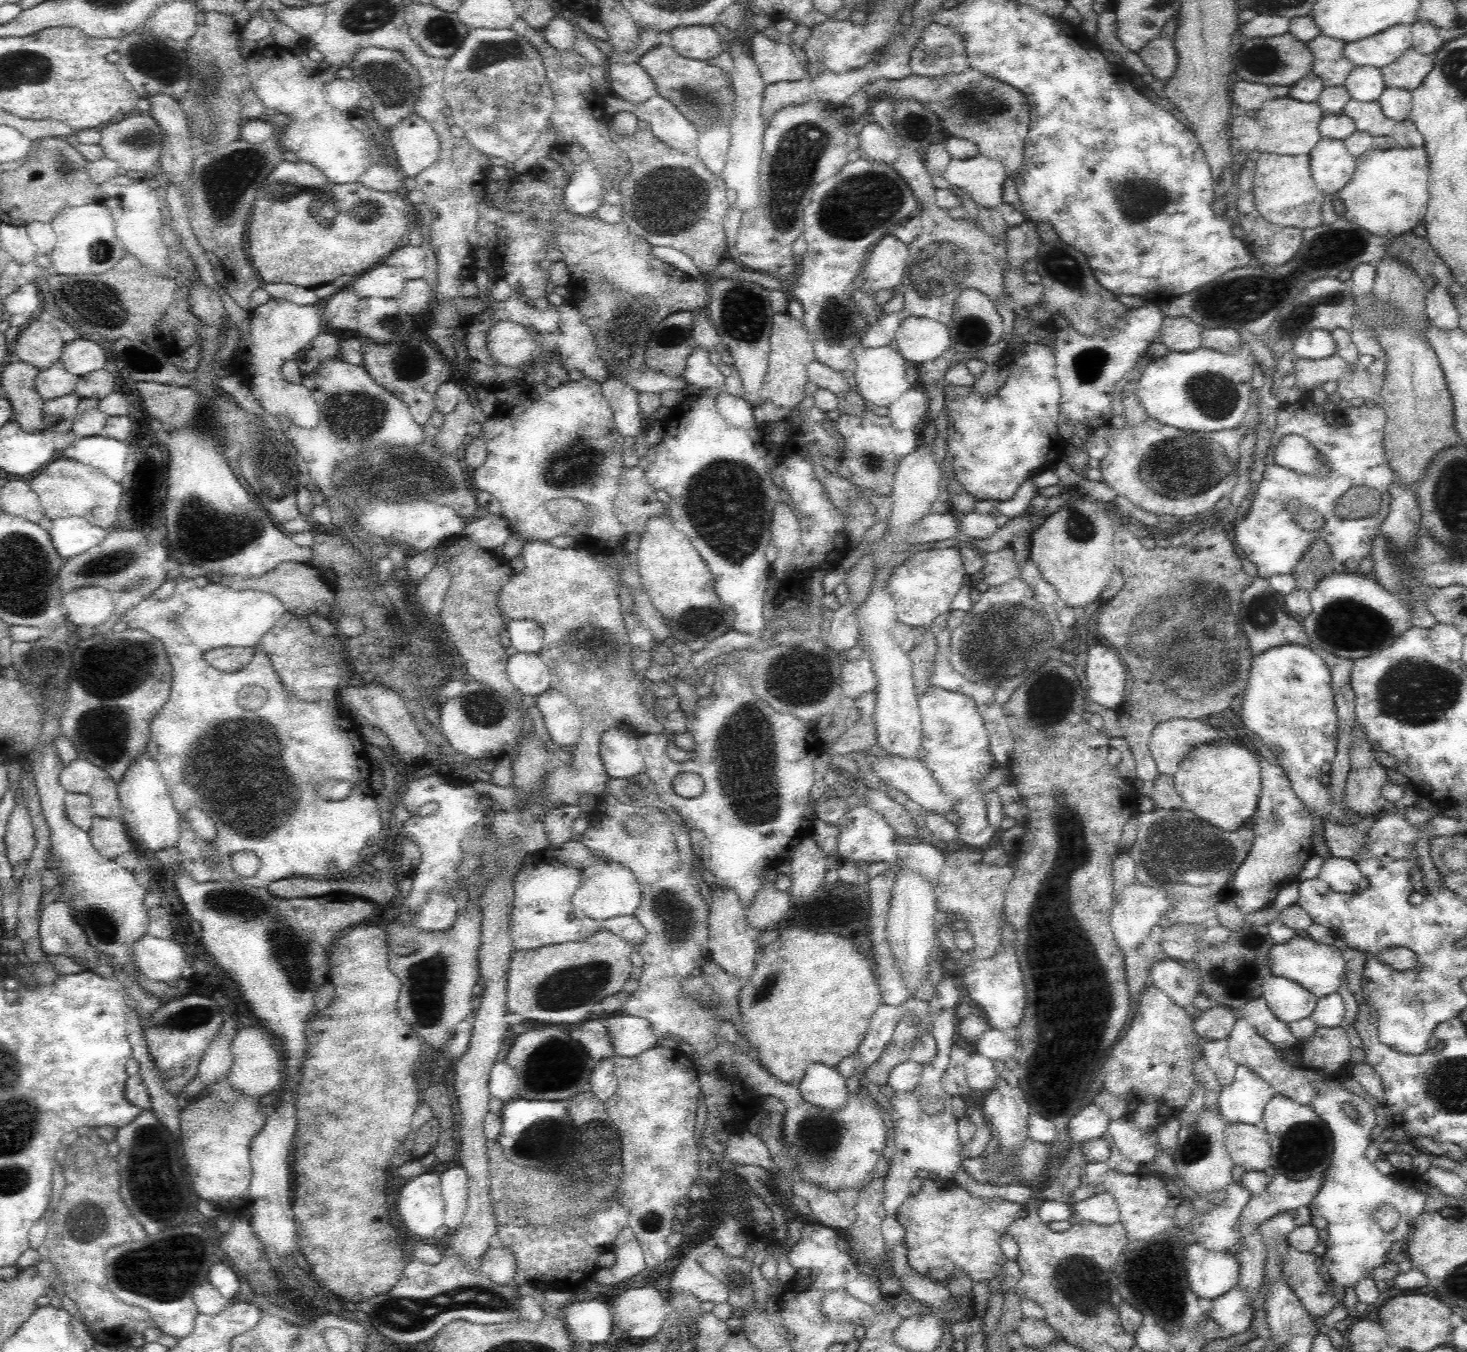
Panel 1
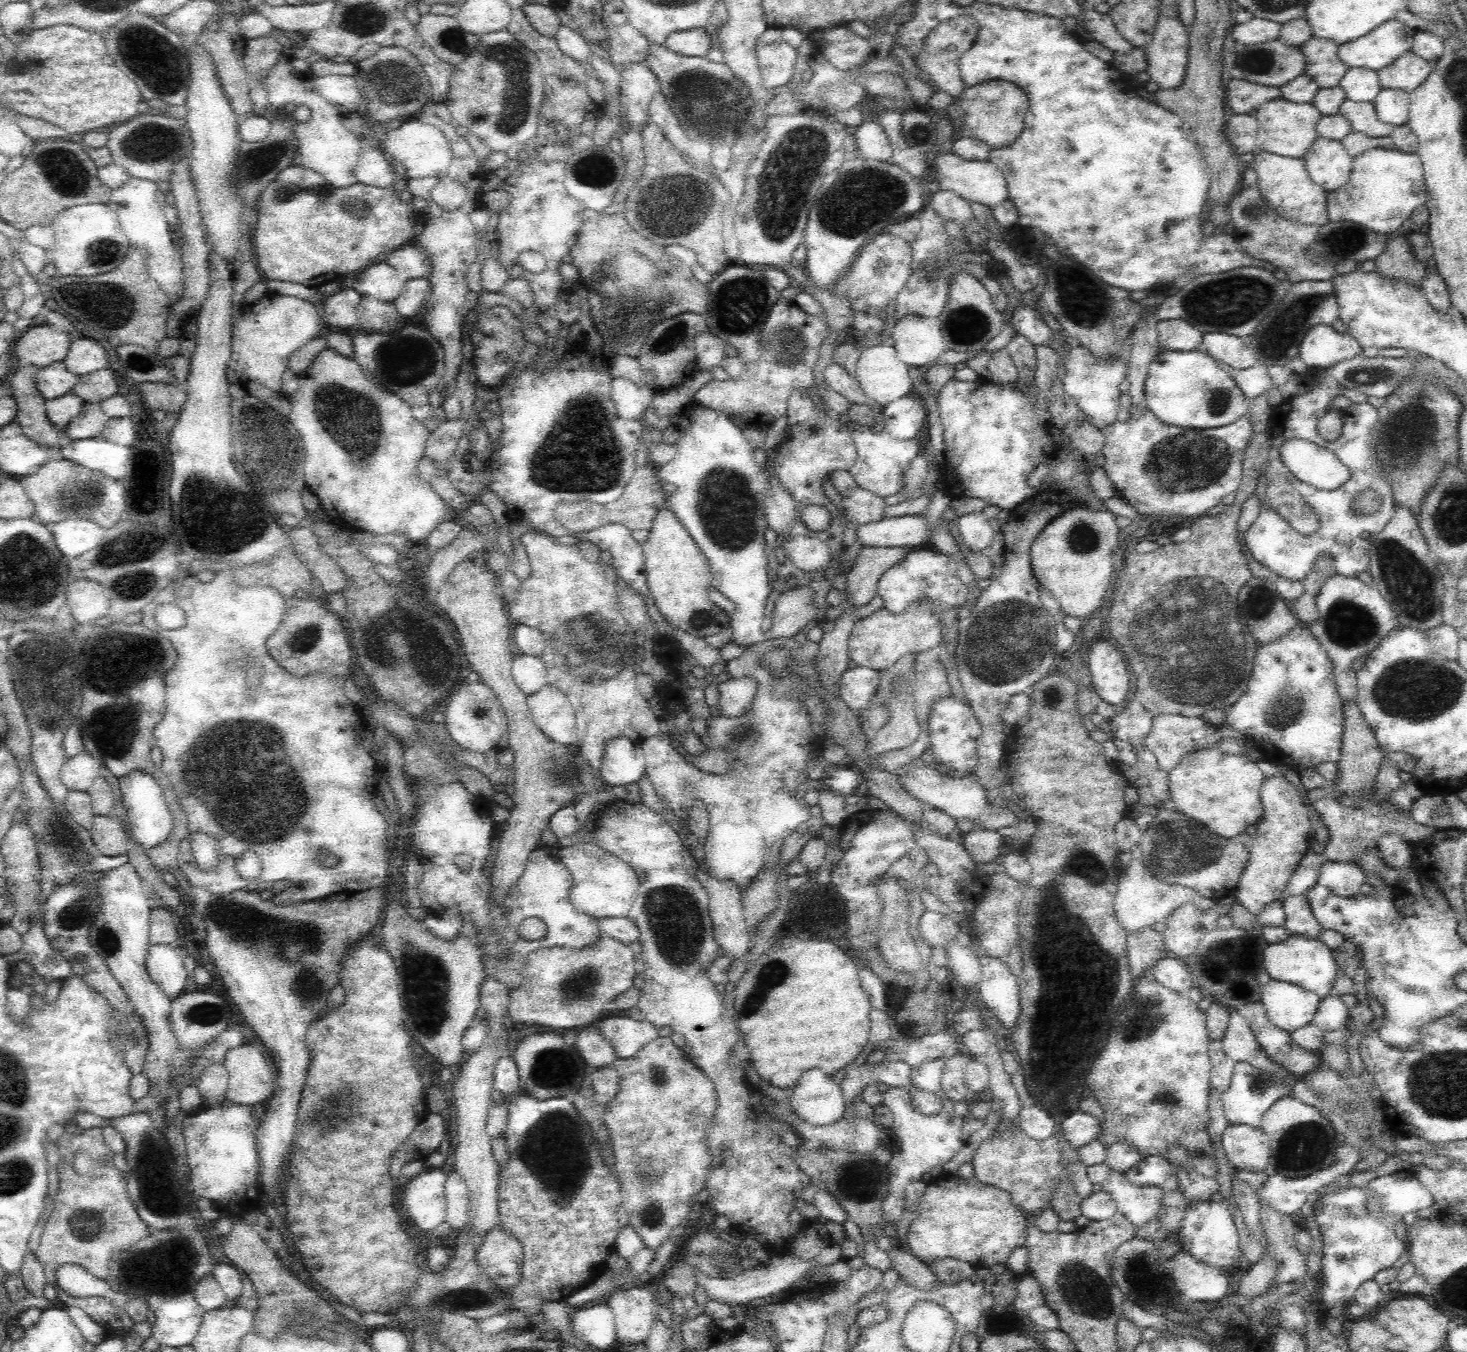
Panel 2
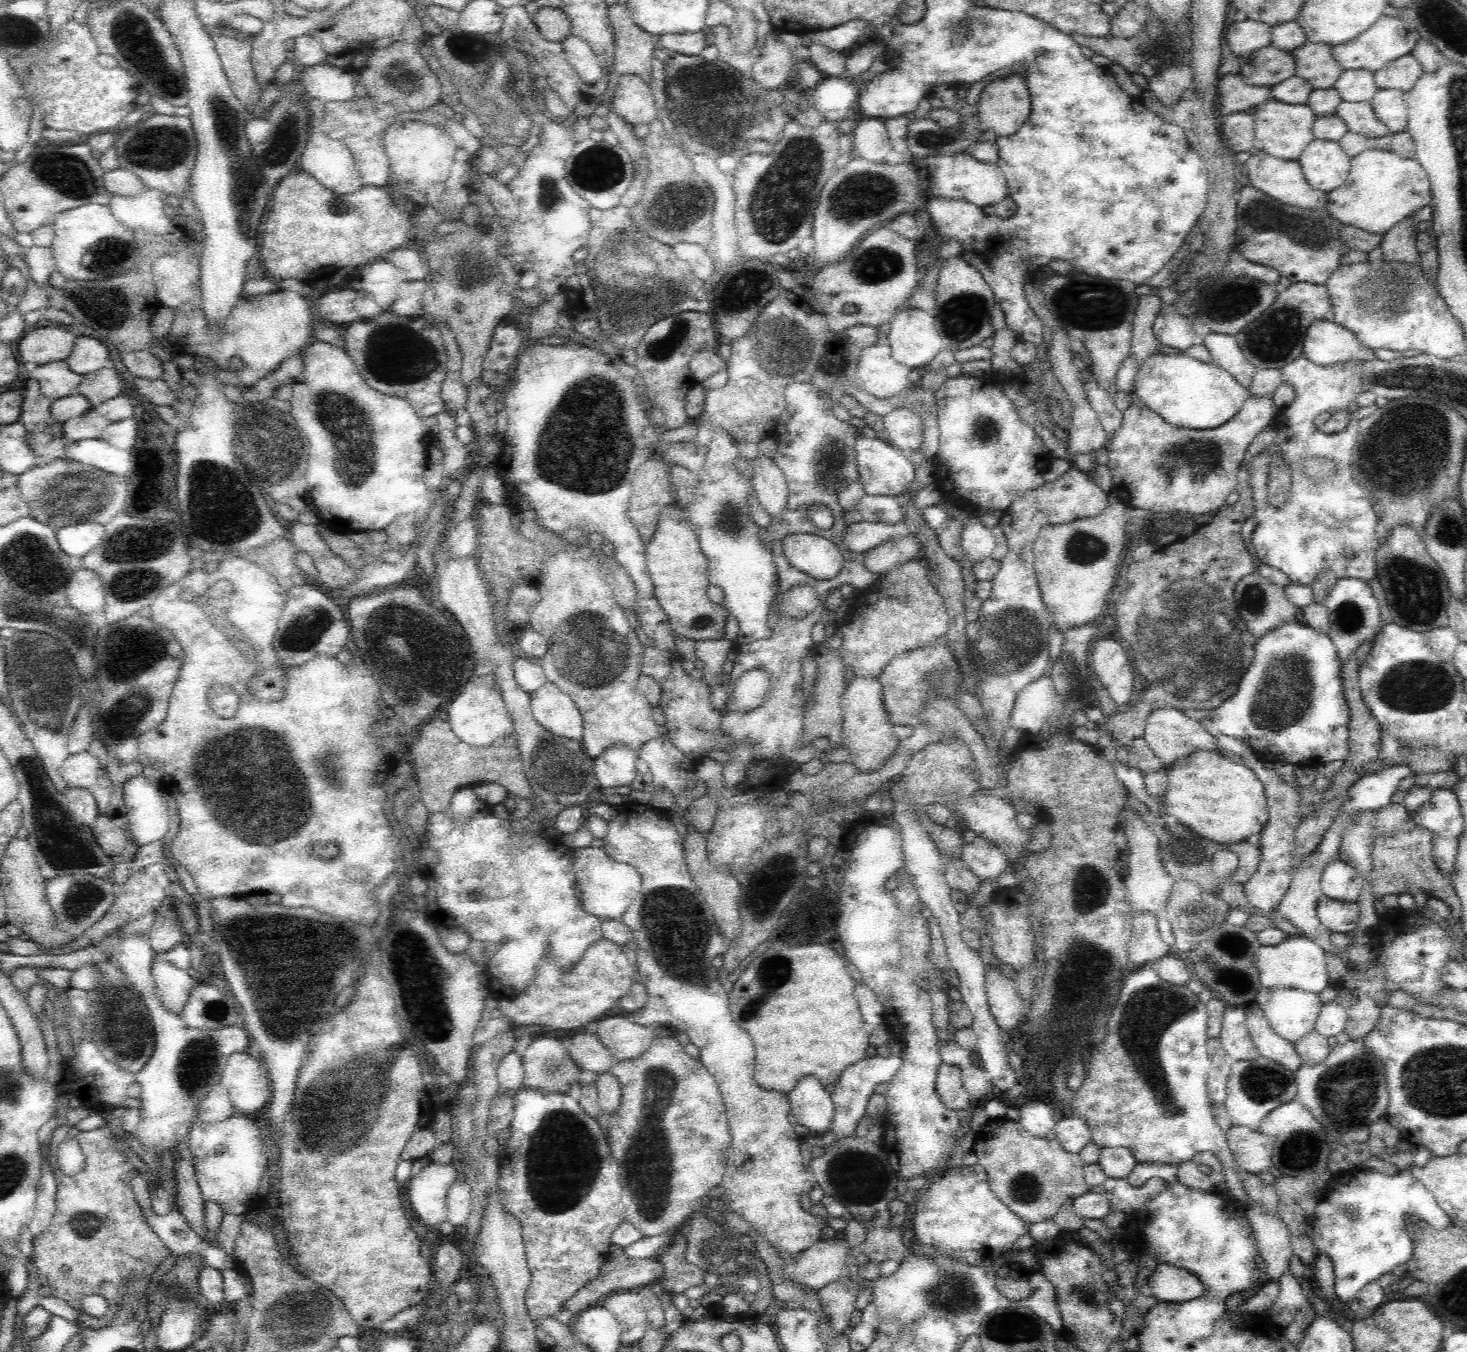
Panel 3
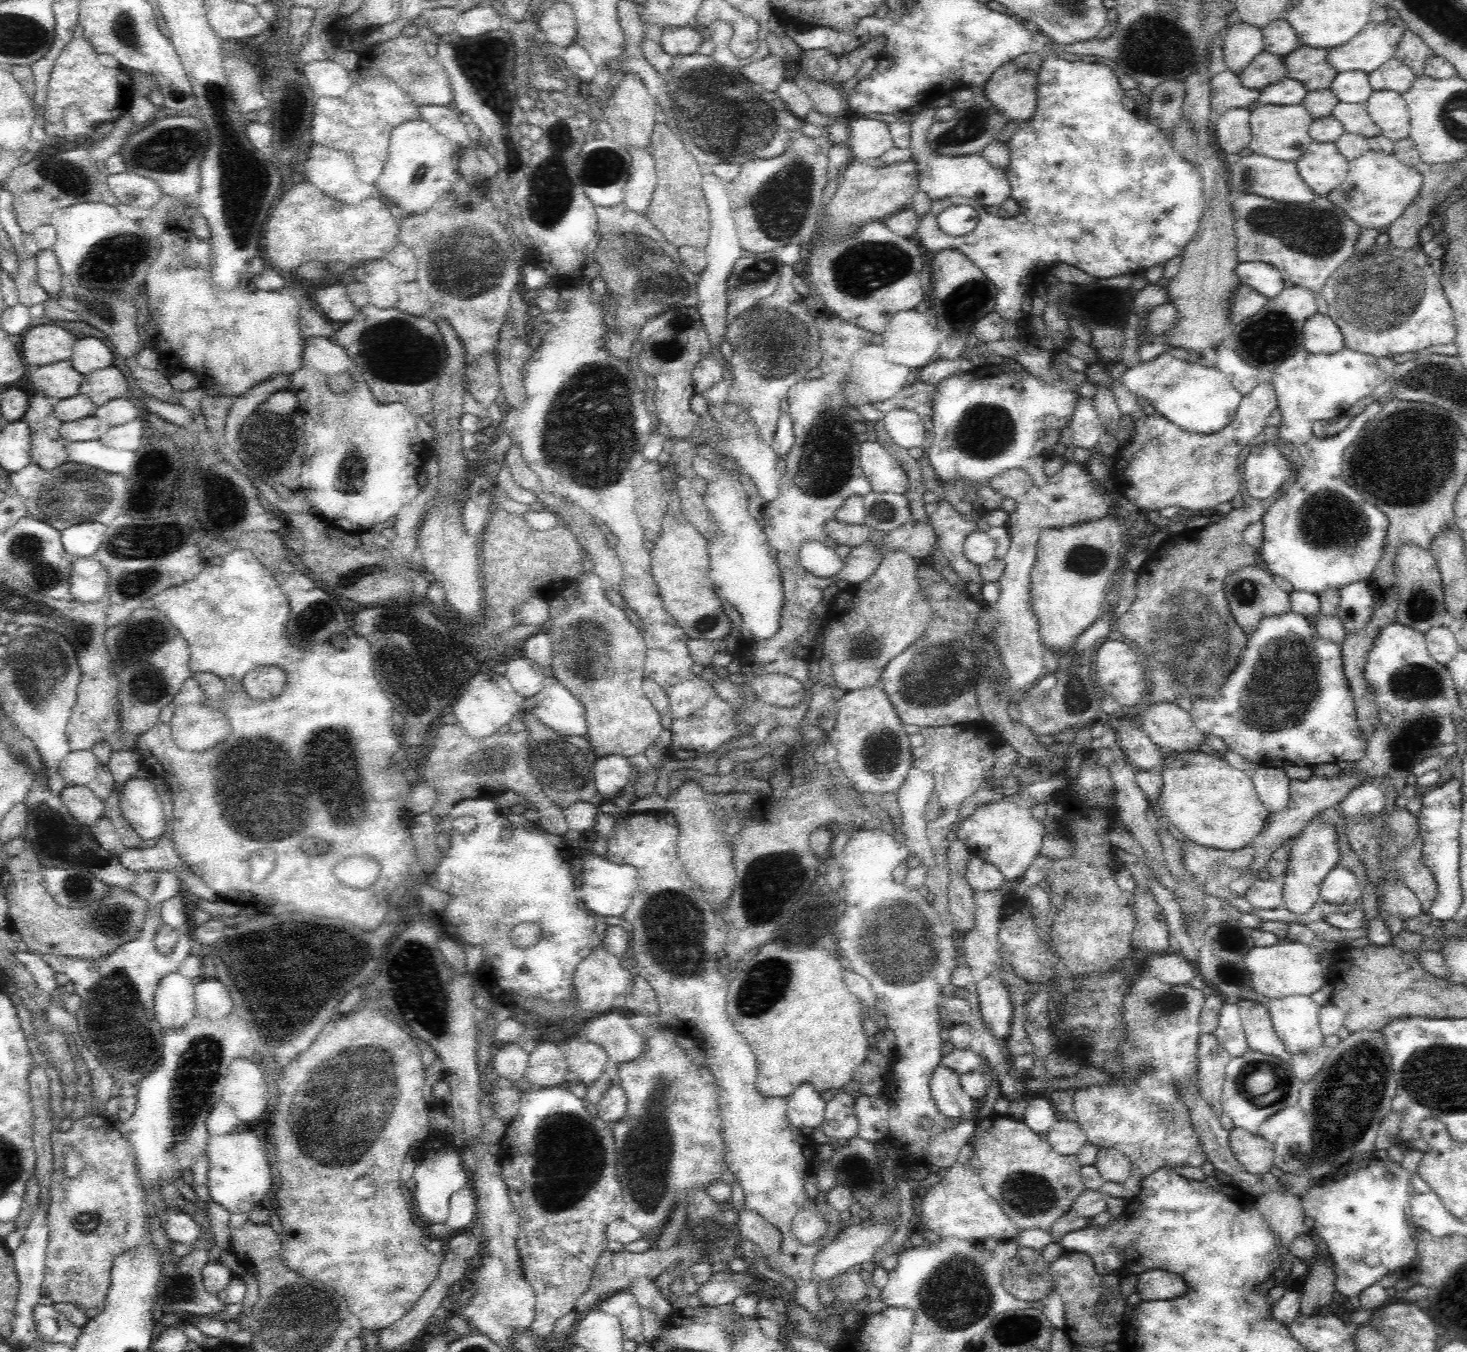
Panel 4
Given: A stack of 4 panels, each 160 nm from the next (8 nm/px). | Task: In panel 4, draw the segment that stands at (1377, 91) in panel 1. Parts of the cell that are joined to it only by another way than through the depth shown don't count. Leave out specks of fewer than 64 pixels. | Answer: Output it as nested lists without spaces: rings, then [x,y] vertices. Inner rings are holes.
[[[1361,70],[1339,73],[1332,82],[1331,90],[1339,102],[1362,103],[1373,94],[1367,73]]]

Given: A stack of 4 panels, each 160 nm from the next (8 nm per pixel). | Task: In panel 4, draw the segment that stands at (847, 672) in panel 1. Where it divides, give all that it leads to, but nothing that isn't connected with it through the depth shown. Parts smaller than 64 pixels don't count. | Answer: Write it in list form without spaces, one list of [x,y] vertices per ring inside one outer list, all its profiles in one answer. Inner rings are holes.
[[[881,685],[839,693],[837,707],[839,713],[834,728],[825,735],[826,740],[836,747],[835,758],[842,777],[847,778],[850,786],[860,794],[870,792],[878,795],[898,791],[912,766],[913,748],[902,727],[903,722]]]

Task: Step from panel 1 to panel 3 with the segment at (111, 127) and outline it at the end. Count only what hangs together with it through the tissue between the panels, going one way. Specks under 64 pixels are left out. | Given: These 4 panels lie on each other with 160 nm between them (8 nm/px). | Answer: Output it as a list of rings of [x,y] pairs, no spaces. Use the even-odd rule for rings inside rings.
[[[157,113],[124,128],[126,130],[113,145],[120,168],[137,174],[147,188],[184,198],[197,158],[197,142],[190,117]]]

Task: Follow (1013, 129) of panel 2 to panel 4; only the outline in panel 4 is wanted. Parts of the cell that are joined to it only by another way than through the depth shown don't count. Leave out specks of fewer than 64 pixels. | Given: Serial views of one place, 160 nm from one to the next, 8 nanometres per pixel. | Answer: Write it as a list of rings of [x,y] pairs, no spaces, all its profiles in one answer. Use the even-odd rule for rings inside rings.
[[[1012,62],[1000,66],[994,71],[990,81],[984,85],[986,98],[998,107],[998,111],[1006,115],[1006,122],[1024,122],[1028,120],[1036,110],[1037,104],[1038,72],[1032,70],[1020,70]]]

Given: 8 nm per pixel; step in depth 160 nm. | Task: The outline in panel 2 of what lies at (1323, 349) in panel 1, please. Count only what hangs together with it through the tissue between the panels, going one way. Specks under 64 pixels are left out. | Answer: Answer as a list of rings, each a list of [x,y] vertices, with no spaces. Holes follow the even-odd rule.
[[[1317,324],[1303,336],[1298,354],[1310,371],[1319,371],[1362,353],[1362,349],[1347,332],[1342,334],[1332,325]]]

